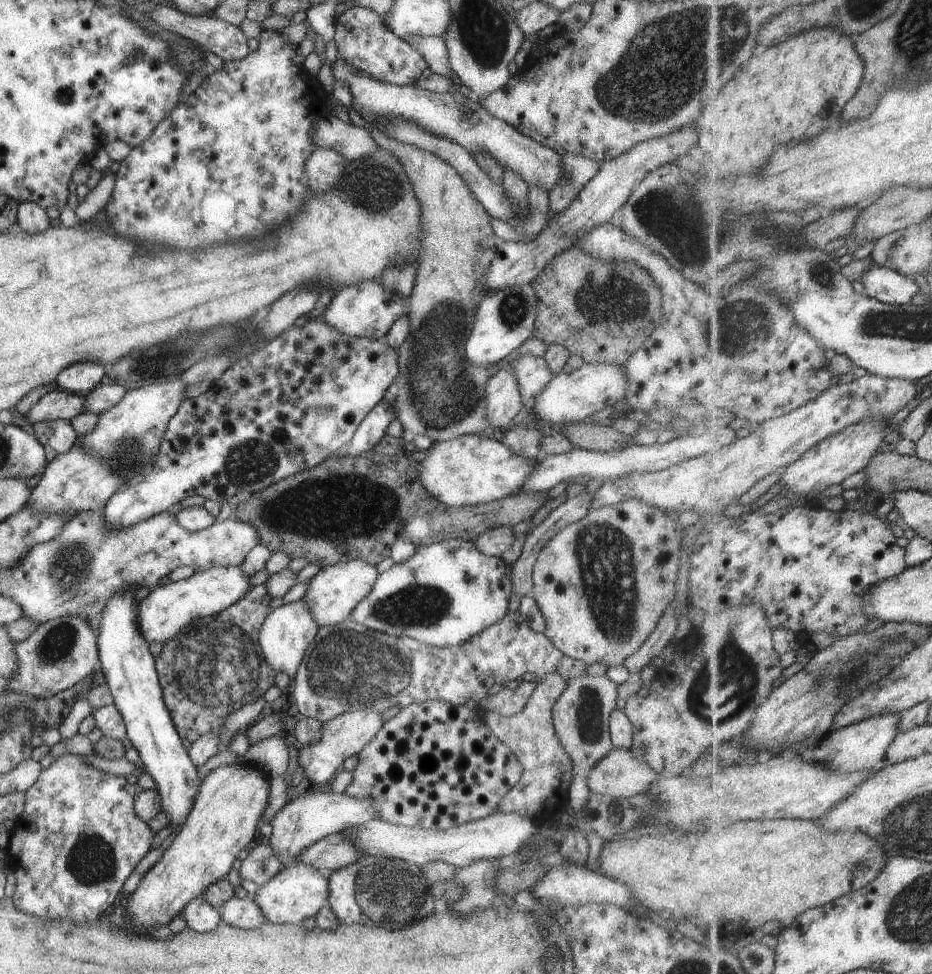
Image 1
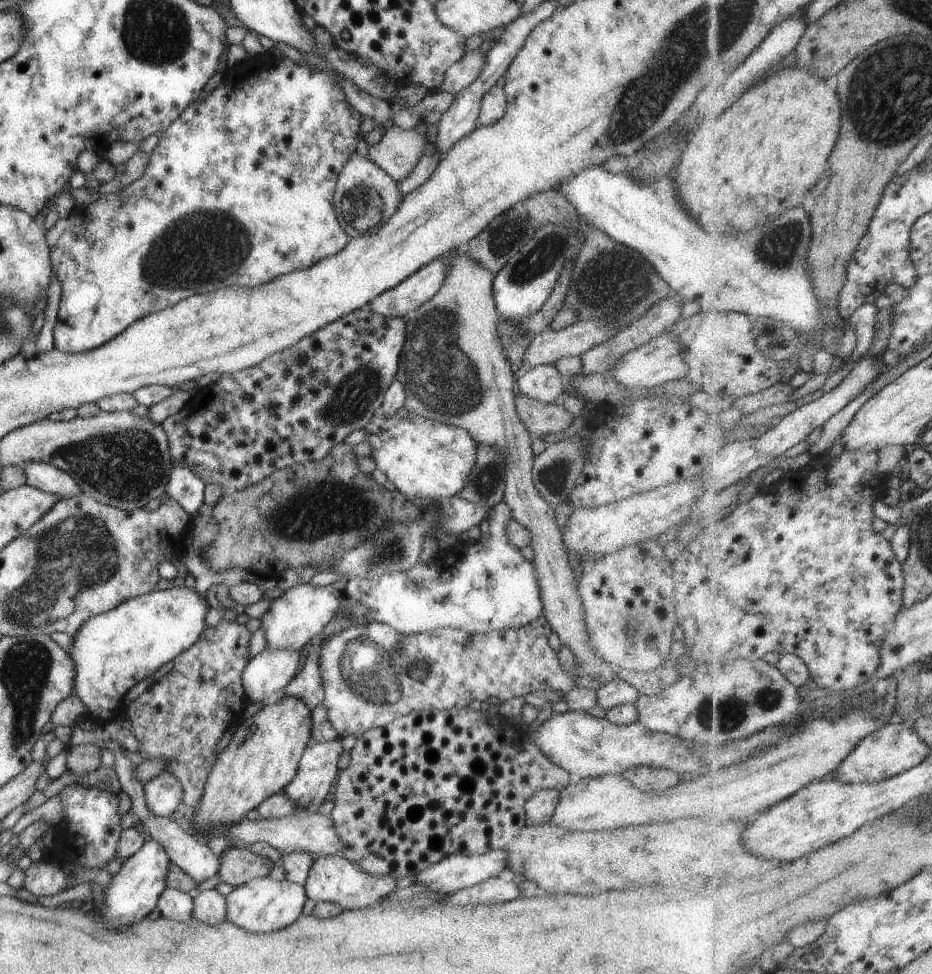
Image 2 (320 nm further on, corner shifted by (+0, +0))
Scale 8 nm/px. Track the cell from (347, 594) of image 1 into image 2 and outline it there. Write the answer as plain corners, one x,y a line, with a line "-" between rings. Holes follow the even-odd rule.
305,583
288,588
281,596
272,600
264,614
259,617
266,646
270,649
290,649
291,651
299,651
303,646
308,646
312,638
334,616
342,598
342,592
332,584
313,588

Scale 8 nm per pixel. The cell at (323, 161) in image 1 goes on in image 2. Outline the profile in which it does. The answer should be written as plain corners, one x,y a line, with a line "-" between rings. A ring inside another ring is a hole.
351,153
347,162
340,168
332,194
332,205
339,226
352,239
363,233
375,234
395,212
401,198
397,182
384,170
367,157

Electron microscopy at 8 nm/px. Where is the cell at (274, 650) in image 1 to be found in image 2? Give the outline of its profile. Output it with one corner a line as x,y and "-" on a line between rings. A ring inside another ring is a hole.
263,647
259,654
249,658
240,676
247,704
261,702
281,690
295,676
297,666
297,651

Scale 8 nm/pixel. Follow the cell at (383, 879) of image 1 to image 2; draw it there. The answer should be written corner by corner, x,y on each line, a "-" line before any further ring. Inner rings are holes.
321,855
311,863
303,888
307,898
315,902
332,902
342,910
357,909
381,905
380,898
392,890
396,890
395,879
389,875
375,877
363,871
343,857
337,855

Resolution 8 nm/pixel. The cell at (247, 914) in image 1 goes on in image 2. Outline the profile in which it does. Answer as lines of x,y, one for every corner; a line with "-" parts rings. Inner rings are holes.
206,889
192,897
192,918
206,925
226,920
225,897
215,889

